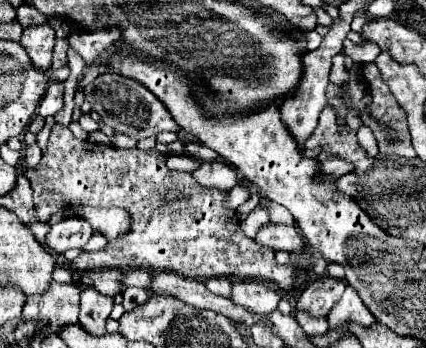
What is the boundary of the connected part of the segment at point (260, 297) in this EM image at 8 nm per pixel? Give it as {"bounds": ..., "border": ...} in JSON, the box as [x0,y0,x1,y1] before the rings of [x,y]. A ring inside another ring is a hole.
{"bounds":[232,280,280,314],"border":[[[242,280],[232,284],[232,302],[246,306],[254,314],[268,314],[278,308],[280,292],[272,290],[266,282],[254,282],[254,280]]]}

